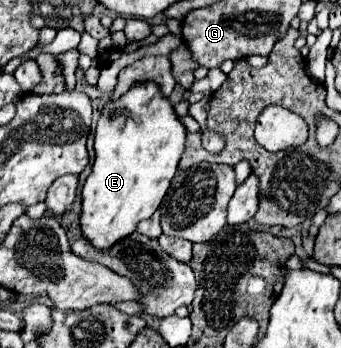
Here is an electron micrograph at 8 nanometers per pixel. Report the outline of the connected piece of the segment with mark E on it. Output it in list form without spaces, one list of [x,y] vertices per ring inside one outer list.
[[[138,82],[122,94],[118,100],[108,100],[102,116],[96,126],[96,140],[94,140],[94,164],[92,172],[84,182],[82,188],[82,234],[96,246],[96,248],[110,248],[114,242],[126,238],[136,230],[140,220],[146,220],[154,214],[160,206],[162,198],[168,192],[170,180],[178,170],[180,156],[184,152],[188,130],[184,128],[180,116],[174,110],[170,98],[162,96],[162,90],[154,82]]]

